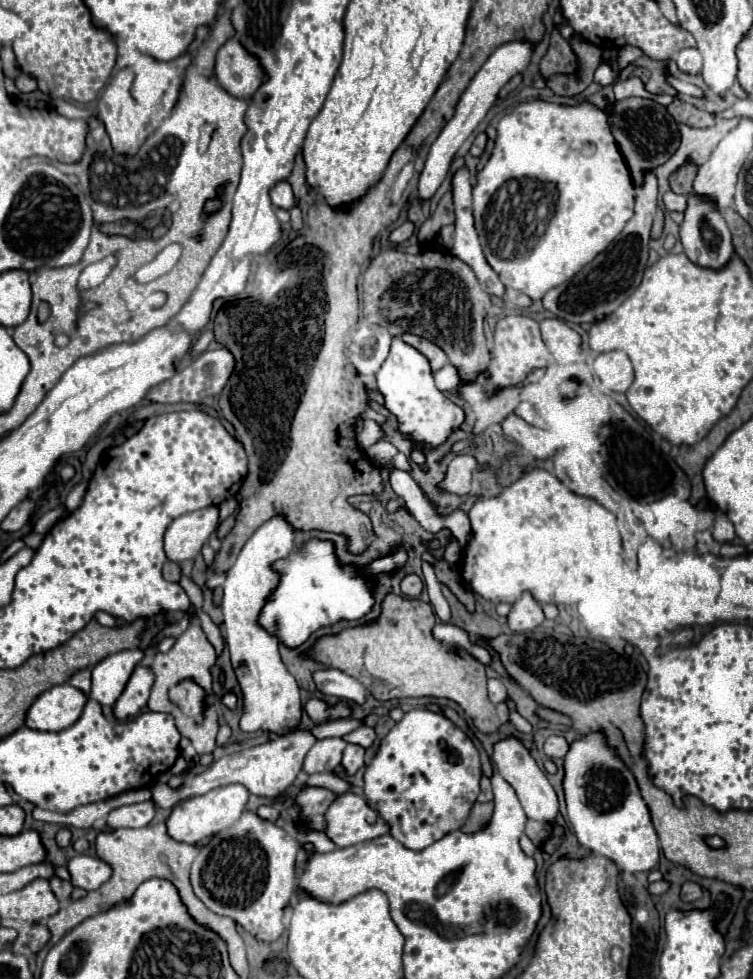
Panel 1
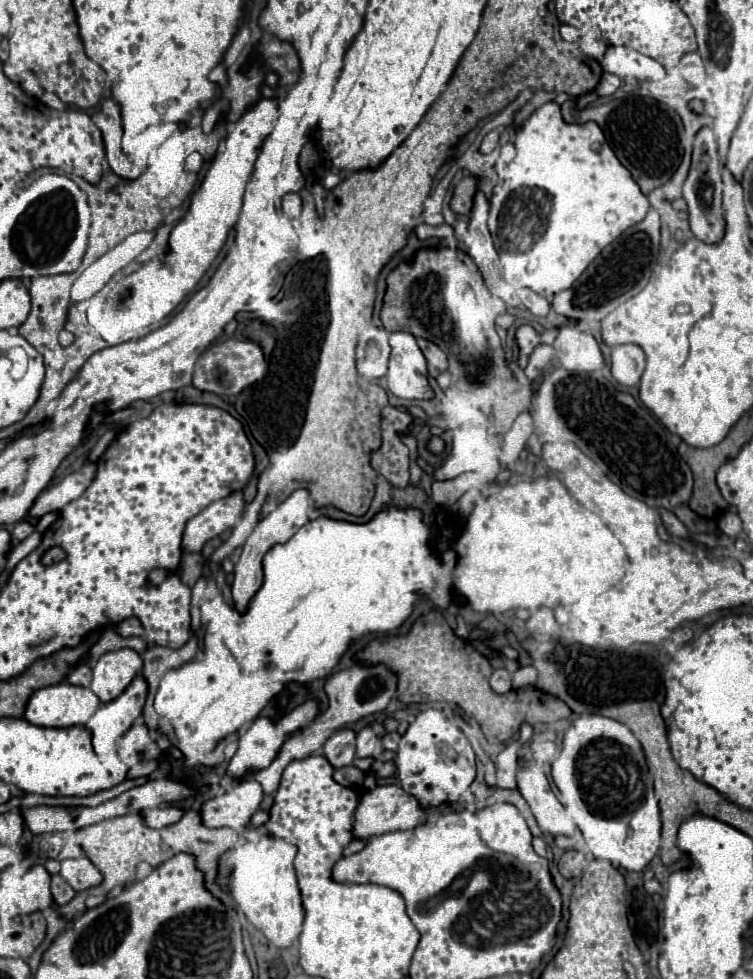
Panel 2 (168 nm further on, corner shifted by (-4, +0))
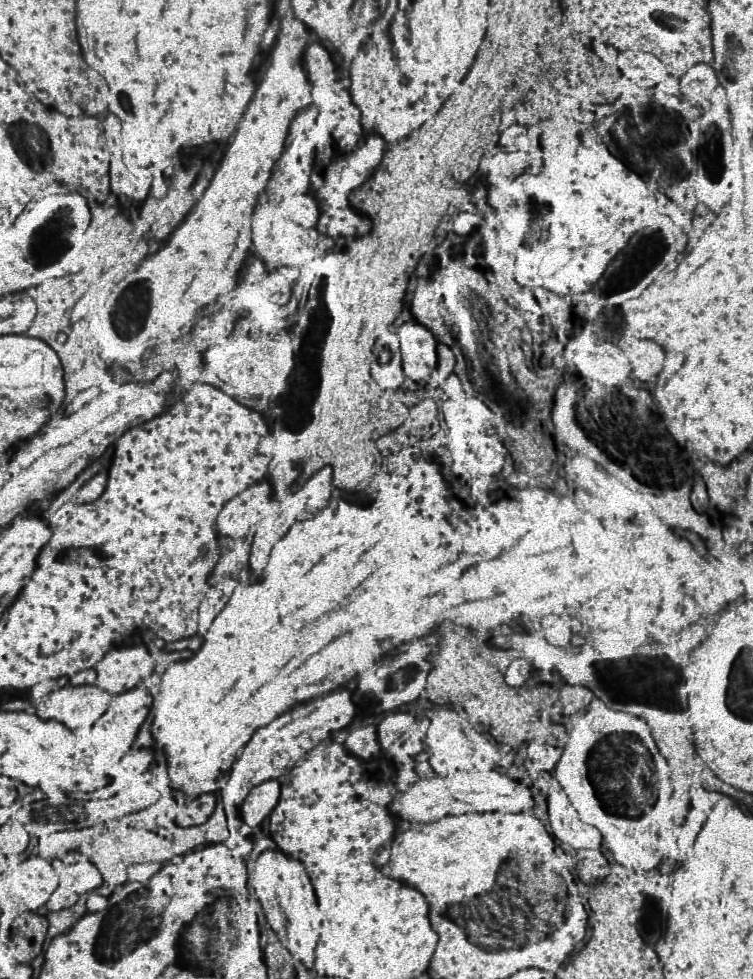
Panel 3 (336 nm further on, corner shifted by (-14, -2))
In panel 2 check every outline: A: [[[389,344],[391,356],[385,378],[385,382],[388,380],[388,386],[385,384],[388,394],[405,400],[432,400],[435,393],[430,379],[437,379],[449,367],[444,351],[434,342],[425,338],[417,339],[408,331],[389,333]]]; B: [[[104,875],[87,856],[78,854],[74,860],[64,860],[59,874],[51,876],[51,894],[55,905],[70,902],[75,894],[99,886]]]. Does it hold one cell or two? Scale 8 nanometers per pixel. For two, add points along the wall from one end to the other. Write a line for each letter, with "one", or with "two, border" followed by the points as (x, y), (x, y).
A: two, border (417, 339), (416, 342), (425, 358), (427, 374), (430, 378)
B: two, border (59, 874), (67, 883), (76, 892)

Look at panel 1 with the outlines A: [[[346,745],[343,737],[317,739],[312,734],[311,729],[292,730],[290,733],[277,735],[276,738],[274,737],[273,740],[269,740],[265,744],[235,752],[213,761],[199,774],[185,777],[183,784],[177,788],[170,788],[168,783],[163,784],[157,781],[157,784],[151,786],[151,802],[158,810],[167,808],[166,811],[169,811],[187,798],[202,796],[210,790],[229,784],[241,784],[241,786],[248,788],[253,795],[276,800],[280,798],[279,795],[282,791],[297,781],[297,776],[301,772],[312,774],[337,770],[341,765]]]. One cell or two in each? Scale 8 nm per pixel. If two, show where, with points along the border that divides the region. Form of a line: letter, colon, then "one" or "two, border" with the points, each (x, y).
A: two, border (317, 739), (305, 753), (302, 764), (303, 771)

